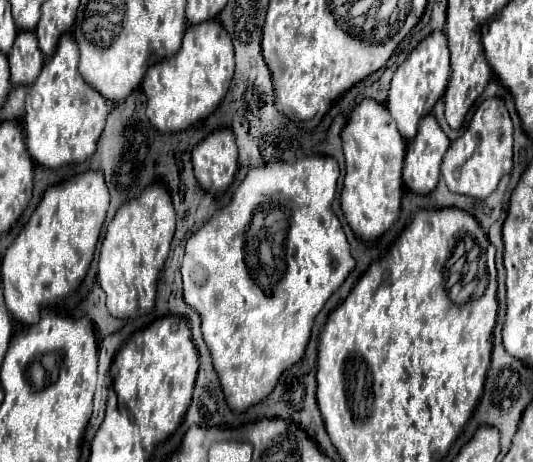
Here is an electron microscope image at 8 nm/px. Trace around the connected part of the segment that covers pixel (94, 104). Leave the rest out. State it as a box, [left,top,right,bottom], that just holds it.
[26,36,110,168]

